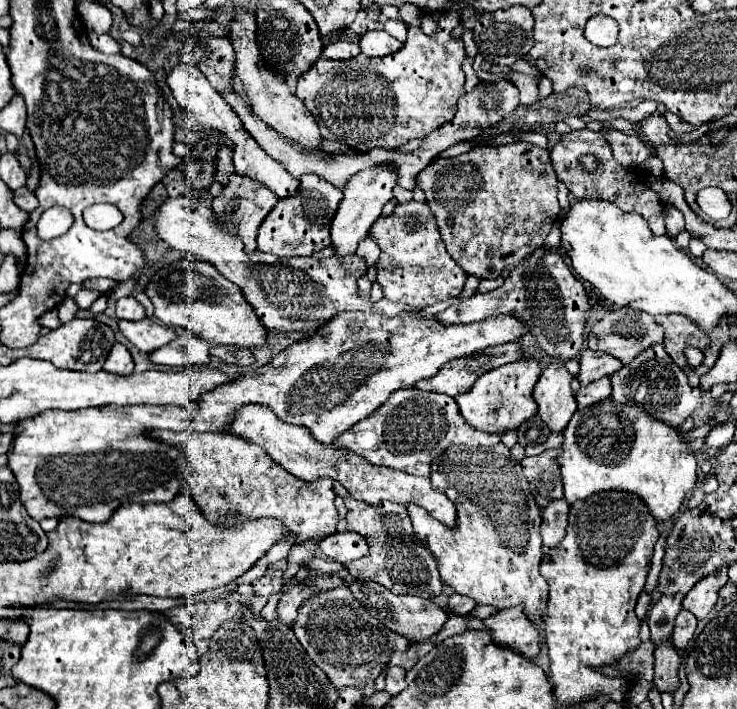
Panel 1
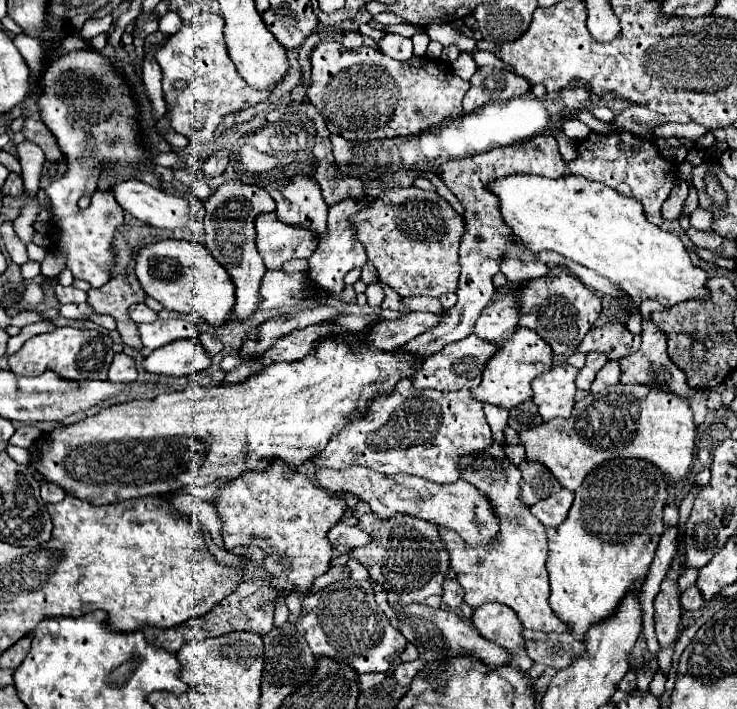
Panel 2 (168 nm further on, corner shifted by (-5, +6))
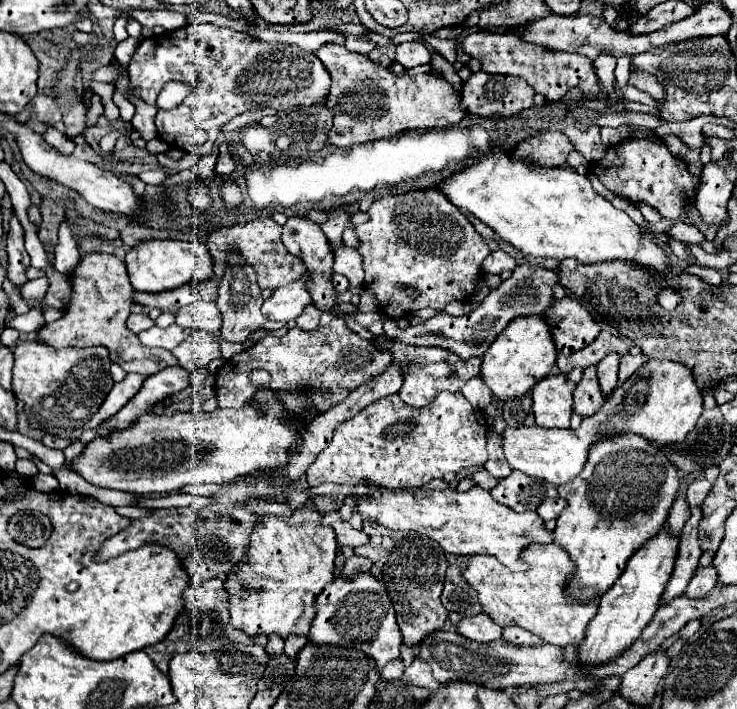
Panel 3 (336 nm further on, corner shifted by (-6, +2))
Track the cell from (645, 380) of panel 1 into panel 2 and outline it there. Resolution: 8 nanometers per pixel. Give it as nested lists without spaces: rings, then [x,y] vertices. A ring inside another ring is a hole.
[[[645,299],[639,305],[639,311],[643,315],[643,343],[639,347],[639,351],[635,351],[629,357],[619,359],[621,365],[621,383],[641,383],[641,385],[653,385],[653,387],[663,387],[667,391],[675,391],[677,395],[683,397],[691,397],[695,393],[695,389],[691,389],[685,381],[685,373],[675,367],[675,363],[671,363],[671,359],[667,357],[667,343],[665,343],[665,335],[653,325],[651,321],[651,311],[661,309],[661,303],[655,303],[655,299]]]

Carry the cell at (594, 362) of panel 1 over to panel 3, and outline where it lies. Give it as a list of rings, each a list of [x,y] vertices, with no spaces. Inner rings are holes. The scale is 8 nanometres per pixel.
[[[590,365],[584,371],[582,381],[578,383],[576,391],[574,391],[574,411],[584,415],[592,415],[600,409],[600,403],[604,401],[600,387],[598,387],[598,379],[596,379],[596,367]]]

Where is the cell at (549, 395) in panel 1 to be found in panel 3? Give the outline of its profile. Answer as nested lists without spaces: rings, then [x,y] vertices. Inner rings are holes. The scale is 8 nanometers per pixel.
[[[548,375],[532,387],[532,409],[540,427],[568,427],[576,383],[568,375]]]

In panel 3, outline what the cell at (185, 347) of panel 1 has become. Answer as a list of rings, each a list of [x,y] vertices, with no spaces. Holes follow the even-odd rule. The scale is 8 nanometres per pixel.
[[[168,365],[156,375],[148,375],[142,389],[138,391],[132,401],[128,401],[126,407],[122,407],[108,423],[108,427],[100,429],[100,435],[108,435],[114,429],[124,429],[130,427],[140,415],[150,413],[152,407],[160,401],[164,401],[168,395],[182,391],[184,387],[190,385],[192,371],[188,371],[184,365]]]

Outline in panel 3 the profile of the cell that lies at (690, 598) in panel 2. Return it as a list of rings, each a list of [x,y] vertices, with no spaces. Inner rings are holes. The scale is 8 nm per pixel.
[[[712,565],[710,567],[704,567],[704,569],[698,569],[698,573],[692,577],[692,581],[688,583],[688,589],[686,589],[686,597],[688,599],[702,599],[704,595],[708,595],[708,591],[712,591],[712,587],[716,585],[716,571],[712,571]]]

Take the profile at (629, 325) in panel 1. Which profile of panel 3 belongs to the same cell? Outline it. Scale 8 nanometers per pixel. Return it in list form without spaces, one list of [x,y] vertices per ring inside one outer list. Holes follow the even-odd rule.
[[[600,331],[600,335],[586,345],[584,349],[572,353],[572,355],[558,355],[558,367],[562,373],[568,373],[574,367],[588,367],[598,365],[608,353],[624,355],[630,351],[630,341],[618,335],[610,335],[606,331]]]

